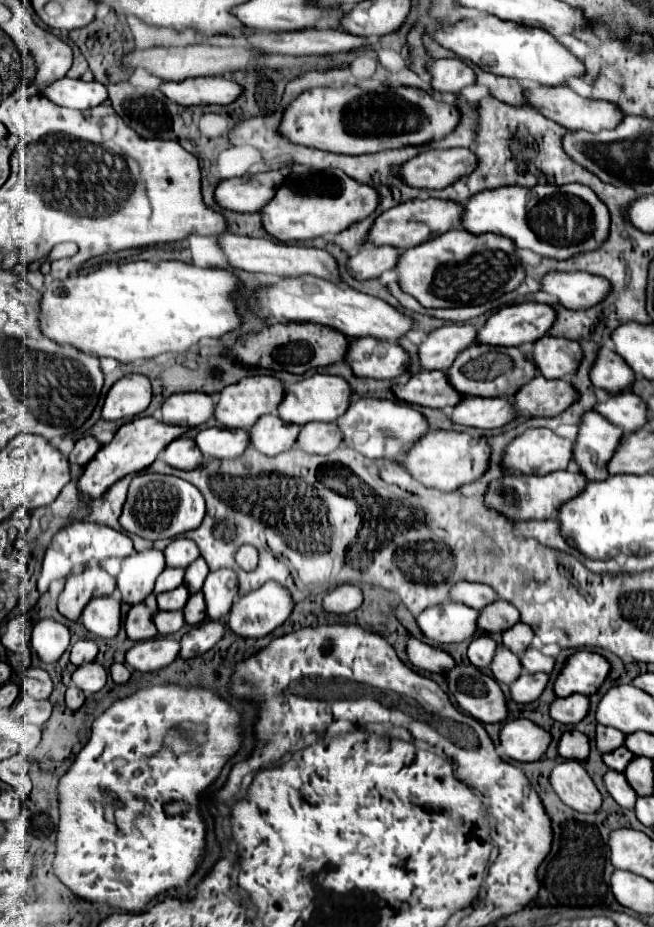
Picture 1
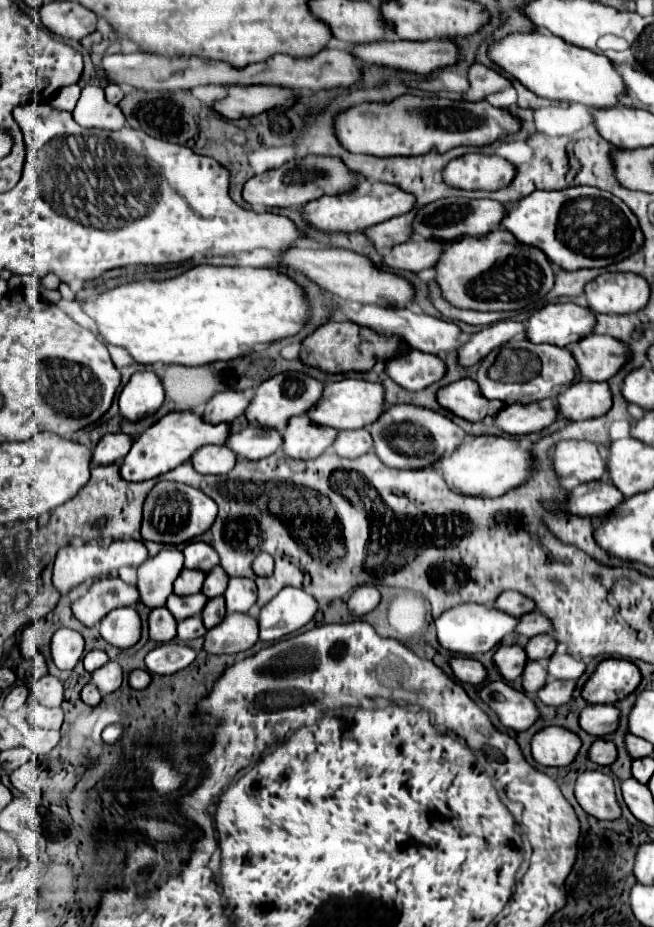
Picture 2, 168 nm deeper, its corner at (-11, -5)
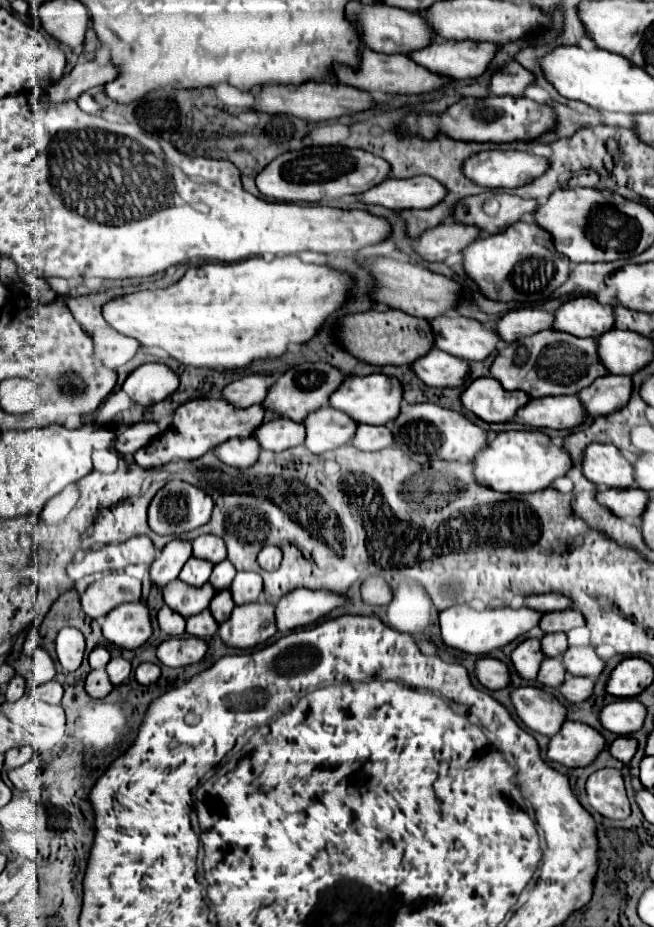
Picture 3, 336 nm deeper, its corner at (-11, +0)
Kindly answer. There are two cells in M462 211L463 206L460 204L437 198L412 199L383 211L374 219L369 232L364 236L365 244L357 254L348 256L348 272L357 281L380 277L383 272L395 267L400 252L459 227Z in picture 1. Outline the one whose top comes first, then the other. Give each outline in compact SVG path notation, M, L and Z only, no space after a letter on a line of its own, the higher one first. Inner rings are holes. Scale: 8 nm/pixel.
M417 198L408 200L377 216L369 228L369 232L364 236L364 242L373 244L375 247L393 247L400 253L410 247L417 247L417 245L421 245L421 243L425 243L425 241L437 237L449 229L459 227L462 211L463 206L460 204L442 199Z
M365 243L357 254L348 256L346 267L357 281L376 279L383 272L393 269L398 257L399 252L393 247L375 247Z

